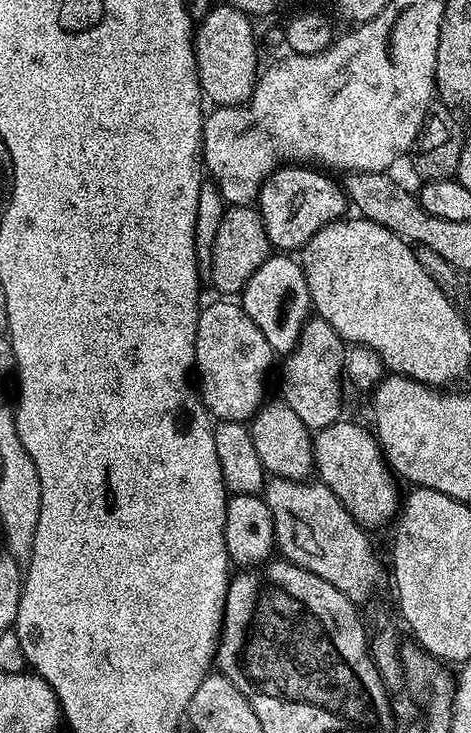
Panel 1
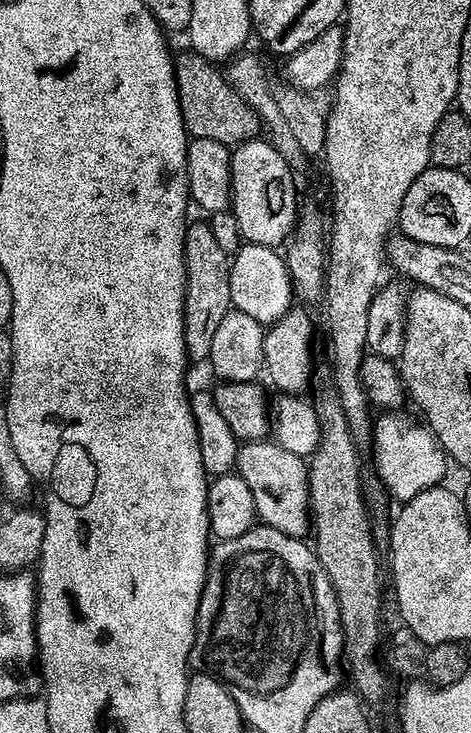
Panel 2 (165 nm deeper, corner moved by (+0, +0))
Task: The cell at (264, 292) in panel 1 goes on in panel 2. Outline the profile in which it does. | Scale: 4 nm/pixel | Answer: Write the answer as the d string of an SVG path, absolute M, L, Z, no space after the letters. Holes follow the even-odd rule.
M241 243L231 257L228 273L232 308L242 314L250 314L250 318L258 323L265 326L273 324L294 306L294 289L292 276L288 272L288 262L277 249L261 244Z

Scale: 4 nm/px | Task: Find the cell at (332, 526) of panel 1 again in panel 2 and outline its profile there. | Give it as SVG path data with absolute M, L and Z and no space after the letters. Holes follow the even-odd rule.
M272 440L247 441L237 449L235 469L250 487L257 517L267 527L297 538L309 531L308 469L303 457L290 453Z

